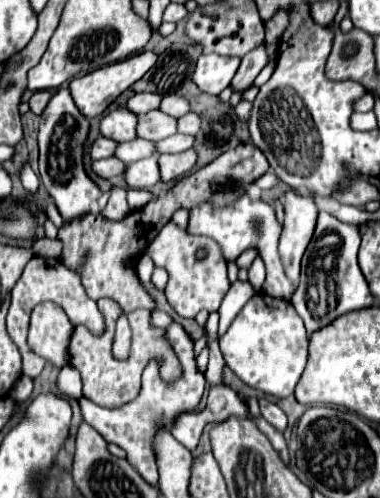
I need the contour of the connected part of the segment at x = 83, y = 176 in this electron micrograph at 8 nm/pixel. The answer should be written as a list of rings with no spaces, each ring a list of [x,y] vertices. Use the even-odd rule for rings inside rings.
[[[67,87],[57,89],[49,105],[45,107],[39,123],[39,177],[65,221],[89,213],[91,203],[97,201],[101,195],[101,189],[95,185],[95,181],[89,179],[83,165],[87,137],[89,119],[77,109]]]

